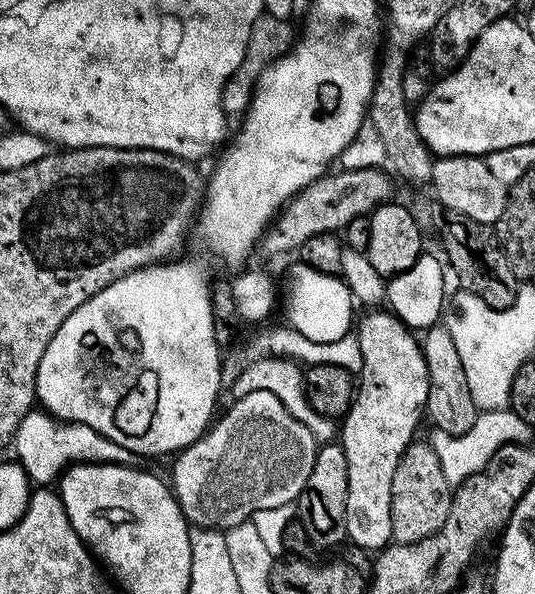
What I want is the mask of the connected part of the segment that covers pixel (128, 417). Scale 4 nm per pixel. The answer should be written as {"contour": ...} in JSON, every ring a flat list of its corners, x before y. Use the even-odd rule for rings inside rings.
{"contour":[[179,262,155,263,151,267,142,267,129,273,125,277,113,281,113,285,101,289,101,293,89,297,89,301,85,301,85,305,81,305,81,309,69,313,65,325,61,325,61,329,57,329,53,341,49,341,49,349,45,349,45,357,41,357,41,365,37,369,35,398,41,404,43,411,58,420,87,425,91,430,103,434,109,441,115,441,117,445,131,450,138,457,167,454,170,456,172,453,178,453,184,447,195,444,199,436,208,430,209,424,216,414,215,402,218,401,219,391,221,391,219,381,221,348,219,342,215,340,215,314,211,308,213,287,212,284,207,284,207,275,197,264]]}

